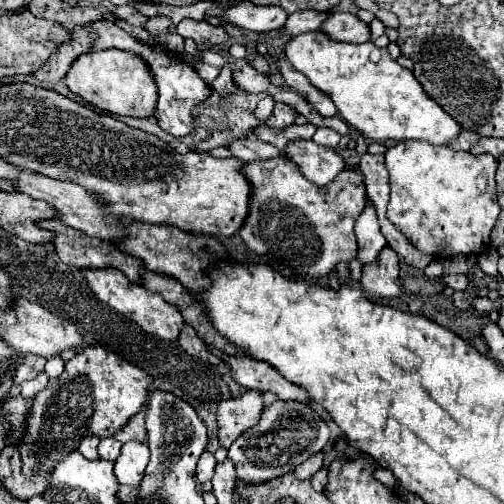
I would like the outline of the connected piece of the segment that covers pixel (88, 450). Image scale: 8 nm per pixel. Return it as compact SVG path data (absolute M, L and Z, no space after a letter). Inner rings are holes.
M85 438L79 446L79 452L87 458L87 460L97 460L99 454L97 454L97 446L99 446L99 438Z

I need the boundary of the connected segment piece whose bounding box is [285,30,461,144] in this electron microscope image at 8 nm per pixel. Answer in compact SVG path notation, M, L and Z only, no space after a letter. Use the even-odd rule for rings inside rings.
M305 32L293 36L285 46L287 60L303 72L311 84L329 94L345 122L373 140L427 140L431 144L453 142L461 126L433 102L413 72L399 66L387 52L373 42L341 44L327 38L323 32Z

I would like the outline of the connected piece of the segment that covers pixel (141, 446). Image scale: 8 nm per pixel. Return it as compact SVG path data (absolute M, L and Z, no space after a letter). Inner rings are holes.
M125 442L121 448L121 456L115 462L115 476L121 484L139 486L145 466L149 462L149 448L145 442Z

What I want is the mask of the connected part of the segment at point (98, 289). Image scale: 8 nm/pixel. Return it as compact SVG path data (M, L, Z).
M103 268L103 270L83 270L91 290L95 292L97 298L101 298L103 304L115 308L119 314L123 314L125 318L137 322L145 332L161 338L161 340L169 340L169 342L177 342L179 334L181 334L181 326L185 324L185 320L181 318L181 314L177 314L177 310L173 310L173 306L169 306L161 294L157 292L149 292L143 286L137 286L133 282L129 282L129 278L117 270L117 268Z

